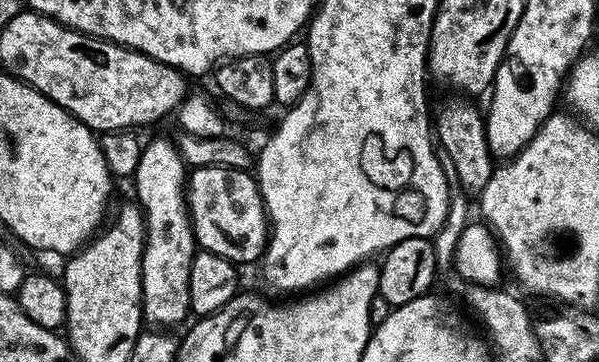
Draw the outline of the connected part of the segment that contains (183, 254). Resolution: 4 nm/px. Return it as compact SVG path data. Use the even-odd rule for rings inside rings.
M156 138L145 145L134 173L136 180L136 198L144 211L144 255L142 256L142 304L144 305L144 322L156 328L172 328L184 317L189 317L190 304L190 264L194 264L197 252L196 237L192 231L192 217L188 214L188 196L186 193L186 167L180 147L168 138Z

